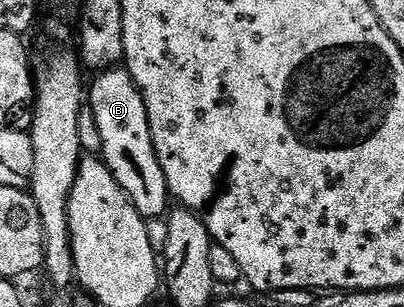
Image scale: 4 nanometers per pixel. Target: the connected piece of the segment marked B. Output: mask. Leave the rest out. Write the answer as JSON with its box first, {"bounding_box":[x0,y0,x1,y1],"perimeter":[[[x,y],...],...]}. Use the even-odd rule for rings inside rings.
{"bounding_box":[88,66,172,218],"perimeter":[[[122,66],[99,72],[93,79],[94,85],[88,88],[88,107],[96,114],[96,126],[100,126],[101,159],[106,161],[110,173],[143,218],[165,217],[166,203],[172,200],[170,187],[156,158],[148,110],[136,82]]]}

